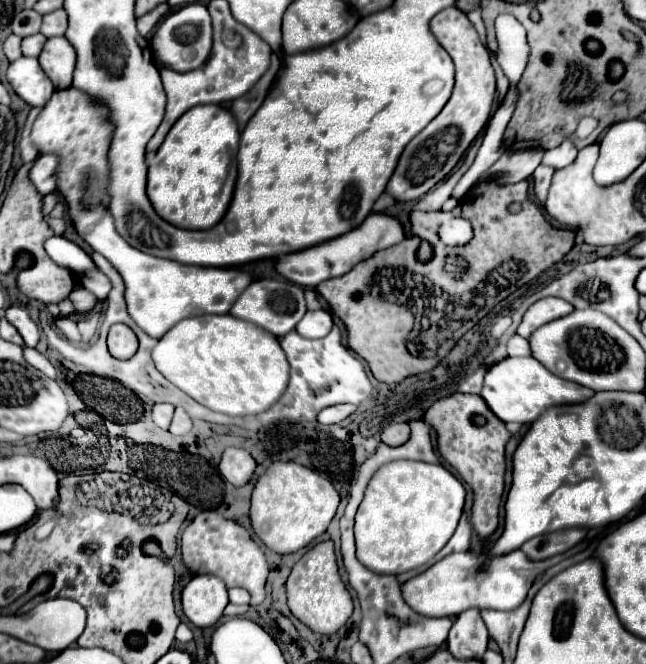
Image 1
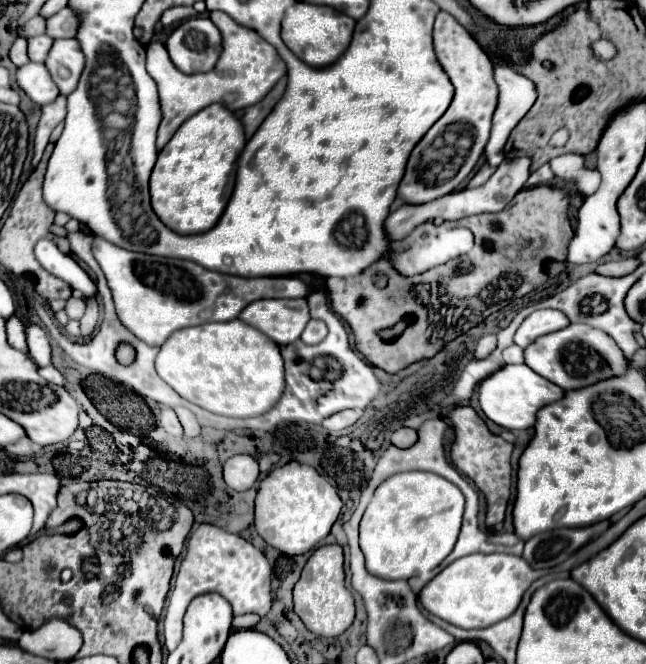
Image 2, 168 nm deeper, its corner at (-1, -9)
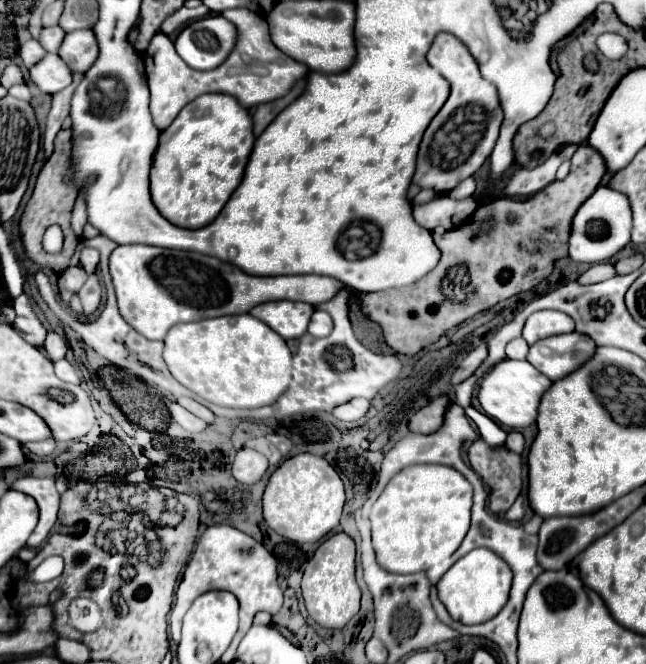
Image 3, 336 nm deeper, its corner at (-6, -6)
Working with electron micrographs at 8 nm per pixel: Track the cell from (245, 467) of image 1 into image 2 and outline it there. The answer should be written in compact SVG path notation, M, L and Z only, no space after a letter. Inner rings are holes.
M232 456L224 464L224 482L234 490L248 490L258 478L258 462L252 456Z

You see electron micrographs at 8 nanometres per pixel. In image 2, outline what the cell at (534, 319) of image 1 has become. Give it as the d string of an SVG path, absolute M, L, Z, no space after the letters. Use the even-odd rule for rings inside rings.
M536 310L532 312L524 322L522 326L516 330L516 336L514 336L514 342L522 348L526 348L528 344L532 344L536 338L544 336L544 334L550 334L550 332L556 332L556 330L562 330L570 324L570 320L566 318L566 314L558 312L558 310Z

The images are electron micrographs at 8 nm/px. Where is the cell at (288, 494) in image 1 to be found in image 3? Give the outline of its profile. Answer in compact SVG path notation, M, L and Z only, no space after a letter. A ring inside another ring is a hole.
M299 453L283 461L269 477L263 493L263 519L279 535L295 543L319 541L333 527L339 525L341 509L345 503L343 481L335 469L311 453Z

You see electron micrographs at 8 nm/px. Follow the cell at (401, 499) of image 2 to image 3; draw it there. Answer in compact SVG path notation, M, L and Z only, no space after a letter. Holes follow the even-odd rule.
M411 465L399 471L369 515L377 563L391 573L415 573L451 557L469 529L471 497L471 483L451 467Z

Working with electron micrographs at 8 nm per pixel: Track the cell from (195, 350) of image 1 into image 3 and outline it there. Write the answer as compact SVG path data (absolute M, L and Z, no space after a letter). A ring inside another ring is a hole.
M249 313L175 325L167 333L163 359L181 385L221 407L255 409L273 405L291 381L287 343Z

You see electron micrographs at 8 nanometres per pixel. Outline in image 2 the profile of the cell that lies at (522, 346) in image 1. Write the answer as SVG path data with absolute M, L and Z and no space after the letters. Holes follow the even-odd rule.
M516 344L508 346L502 354L504 354L506 364L522 364L524 362L524 350L520 346L516 346Z

